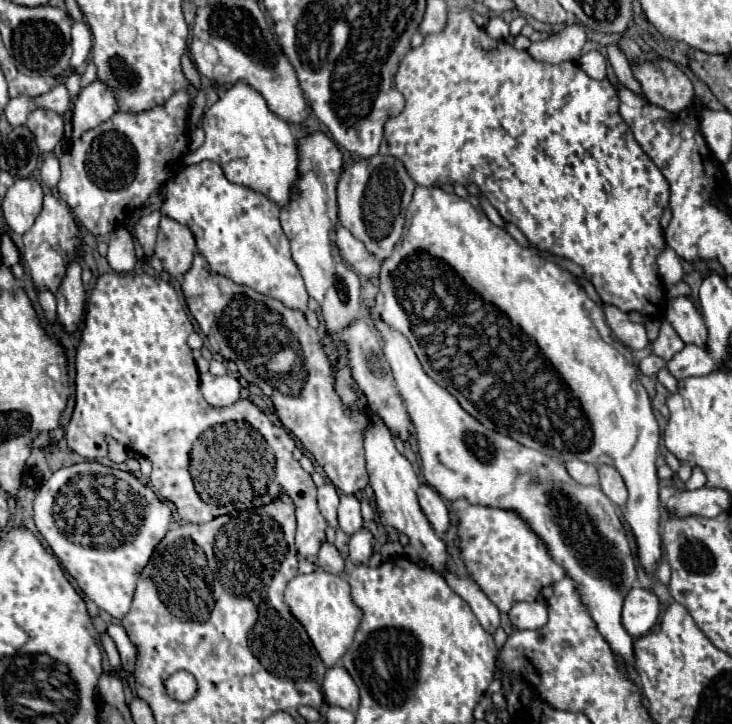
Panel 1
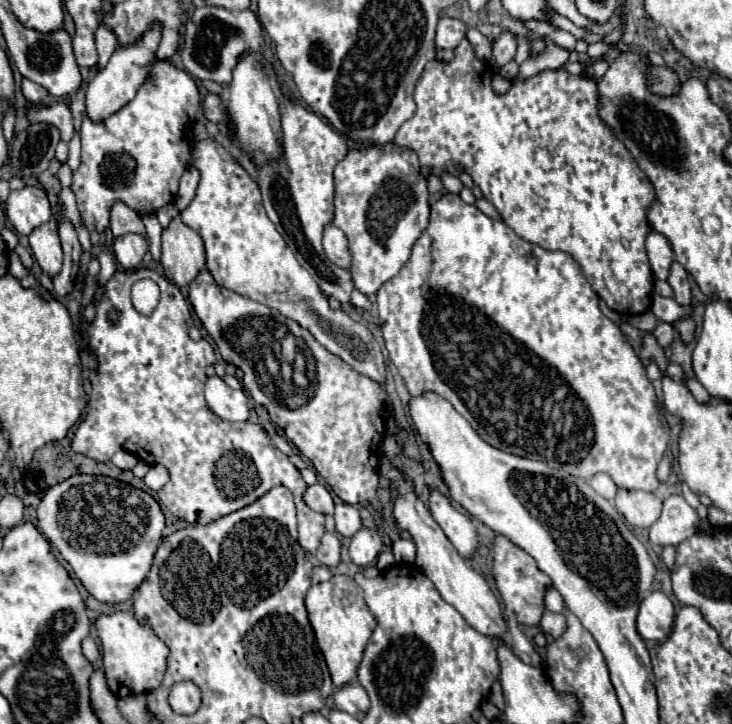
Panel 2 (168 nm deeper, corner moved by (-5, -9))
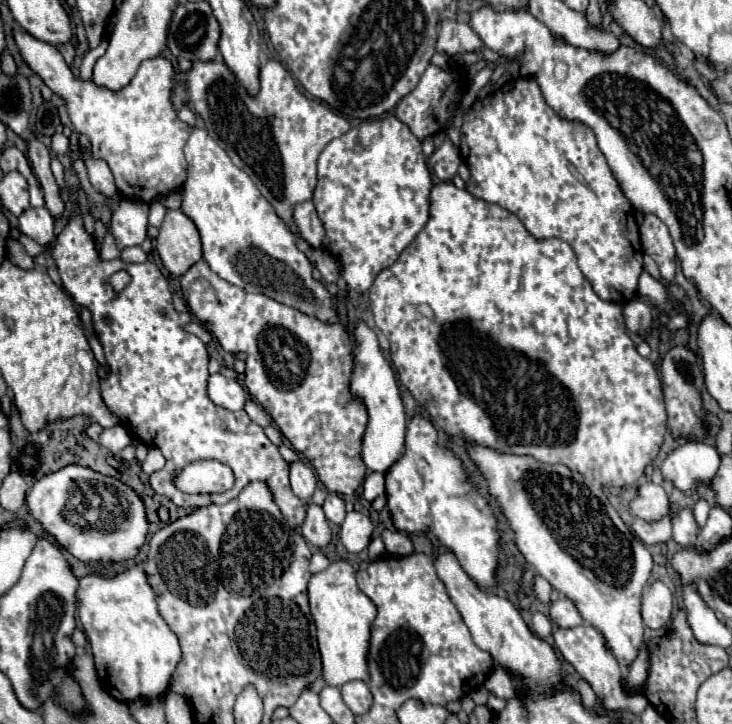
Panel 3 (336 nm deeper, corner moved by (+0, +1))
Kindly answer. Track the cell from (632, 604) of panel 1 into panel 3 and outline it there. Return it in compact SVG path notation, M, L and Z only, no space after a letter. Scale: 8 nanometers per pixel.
M654 582L646 586L642 596L642 620L648 628L664 628L670 622L674 598L666 584Z

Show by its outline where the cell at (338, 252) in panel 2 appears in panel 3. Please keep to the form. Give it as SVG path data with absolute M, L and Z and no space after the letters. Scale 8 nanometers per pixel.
M310 200L294 208L294 220L296 220L296 226L300 228L300 234L304 236L304 240L310 246L320 248L322 240L324 240L324 224L320 224L320 218L316 216L316 208Z

